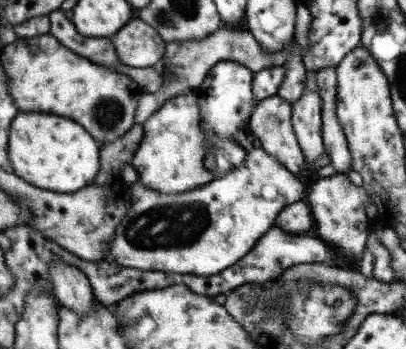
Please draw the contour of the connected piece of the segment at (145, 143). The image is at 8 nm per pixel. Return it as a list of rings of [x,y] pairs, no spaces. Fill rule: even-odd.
[[[184,91],[181,96],[173,96],[169,100],[165,100],[163,104],[147,117],[145,122],[140,125],[143,129],[142,137],[140,138],[137,150],[130,158],[129,164],[137,173],[137,180],[141,186],[156,190],[163,194],[177,194],[179,192],[191,191],[194,188],[199,188],[214,178],[219,178],[222,174],[237,168],[244,161],[246,151],[234,140],[220,138],[216,144],[208,144],[206,134],[202,132],[199,120],[199,106],[195,92]],[[215,145],[216,150],[210,150],[210,146]],[[211,151],[214,154],[215,168],[205,168],[203,166],[204,156]]]

